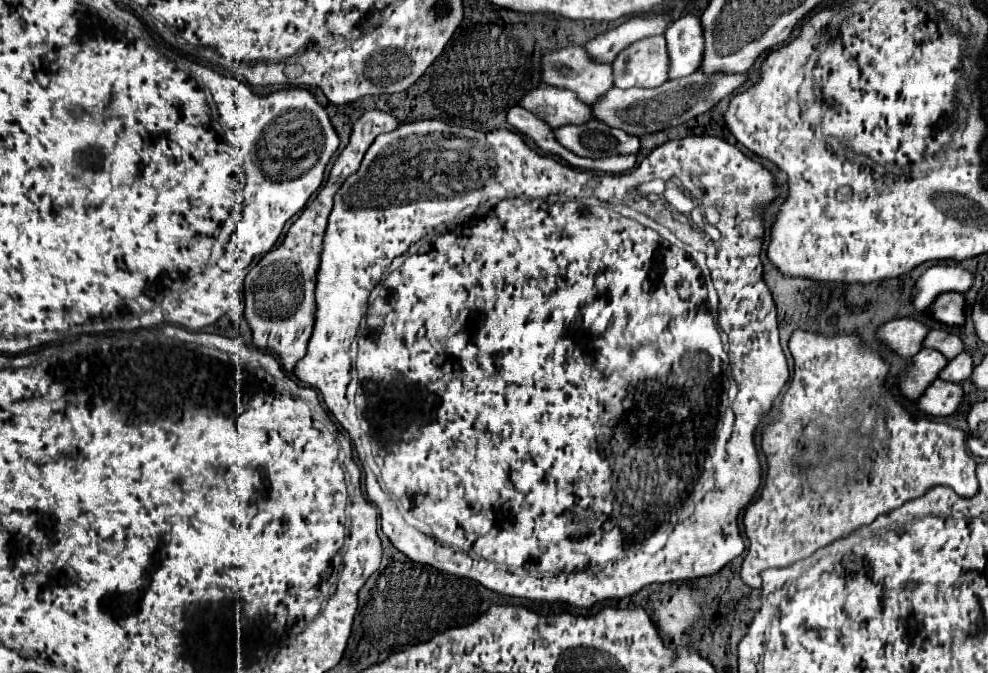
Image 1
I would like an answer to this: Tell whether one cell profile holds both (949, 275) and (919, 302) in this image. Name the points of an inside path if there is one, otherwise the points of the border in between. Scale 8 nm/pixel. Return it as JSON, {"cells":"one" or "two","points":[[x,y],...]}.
{"cells":"one","points":[[931,284]]}

